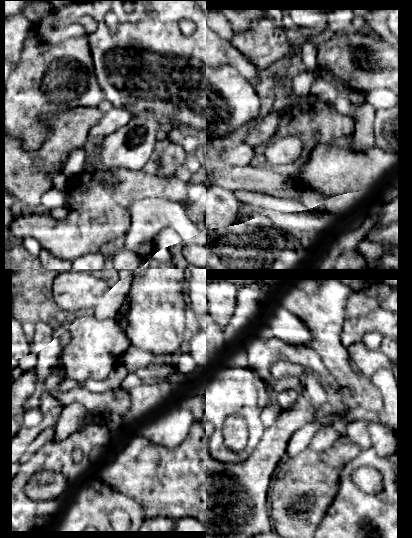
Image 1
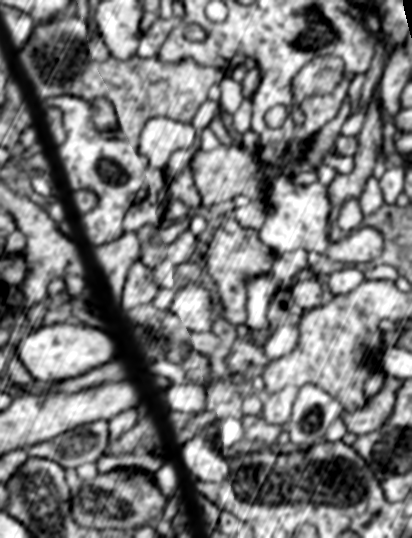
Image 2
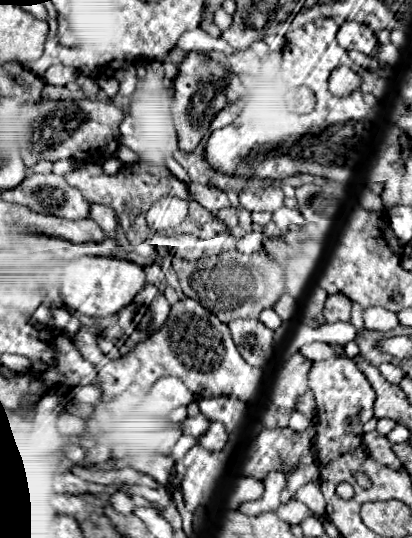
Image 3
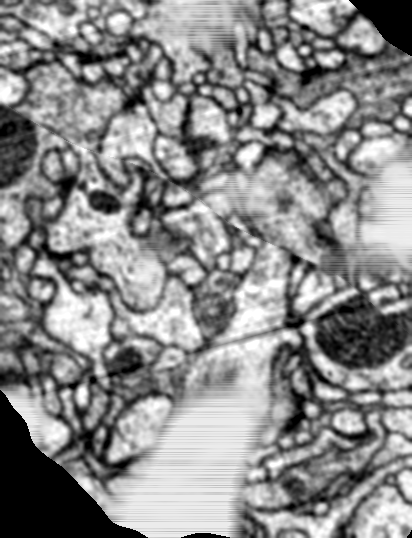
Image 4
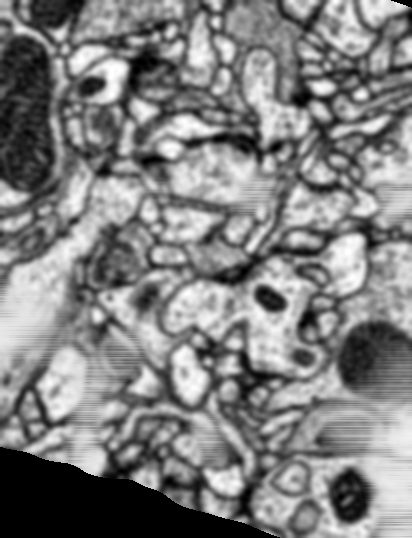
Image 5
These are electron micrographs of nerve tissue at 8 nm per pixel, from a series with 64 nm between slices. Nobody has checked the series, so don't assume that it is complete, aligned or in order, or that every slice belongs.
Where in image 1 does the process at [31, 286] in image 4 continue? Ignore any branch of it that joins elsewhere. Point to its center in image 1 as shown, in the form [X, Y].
[282, 369]

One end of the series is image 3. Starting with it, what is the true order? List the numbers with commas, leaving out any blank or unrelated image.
3, 2, 1, 5, 4

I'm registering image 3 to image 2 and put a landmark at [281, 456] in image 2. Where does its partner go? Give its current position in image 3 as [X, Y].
[289, 179]

